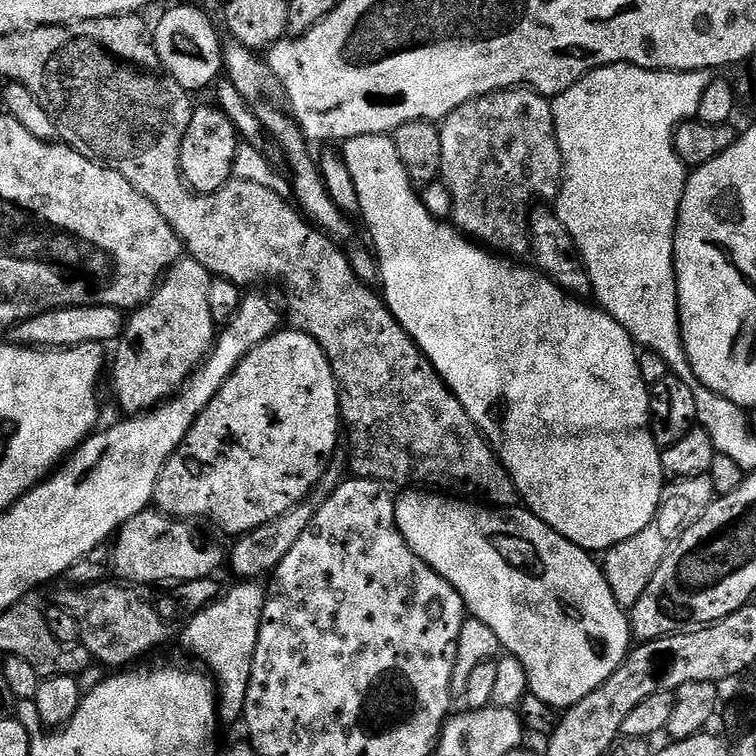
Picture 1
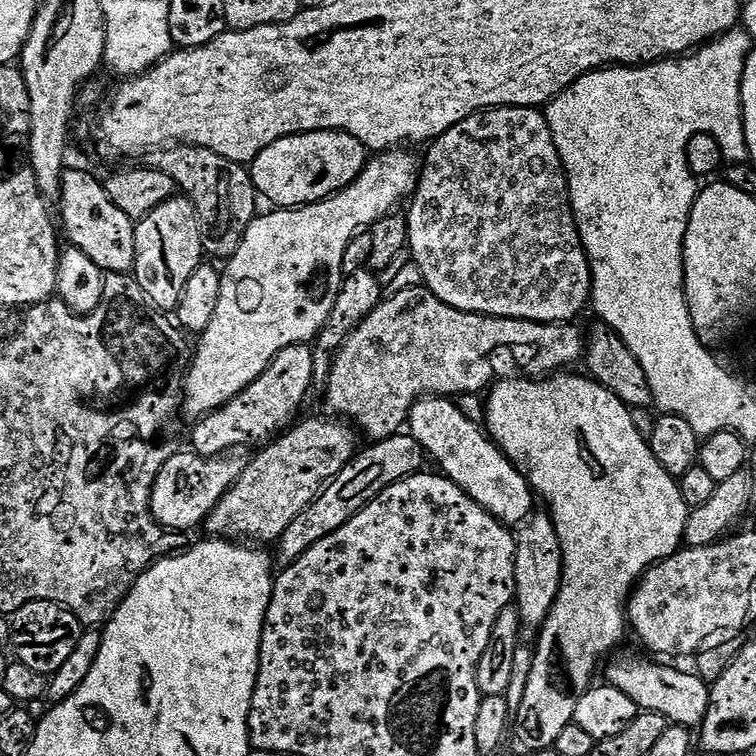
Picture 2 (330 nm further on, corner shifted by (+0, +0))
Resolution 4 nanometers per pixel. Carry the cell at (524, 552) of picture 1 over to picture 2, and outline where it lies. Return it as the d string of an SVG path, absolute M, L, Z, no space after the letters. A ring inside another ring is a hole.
M619 656L611 661L613 664L608 668L607 683L622 690L622 694L630 694L630 698L634 698L634 702L641 710L662 714L673 725L681 728L699 729L708 713L710 691L709 685L700 675L692 670L679 672L676 668L655 664L644 656Z

